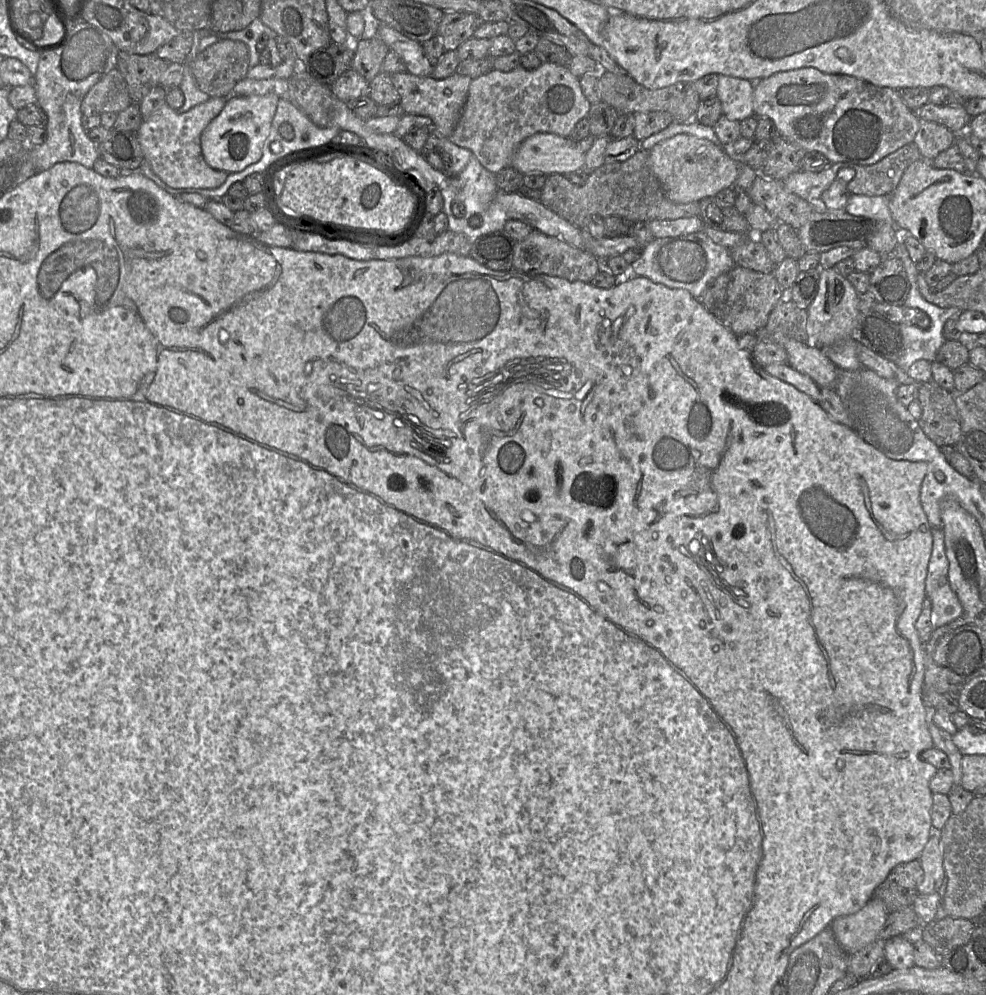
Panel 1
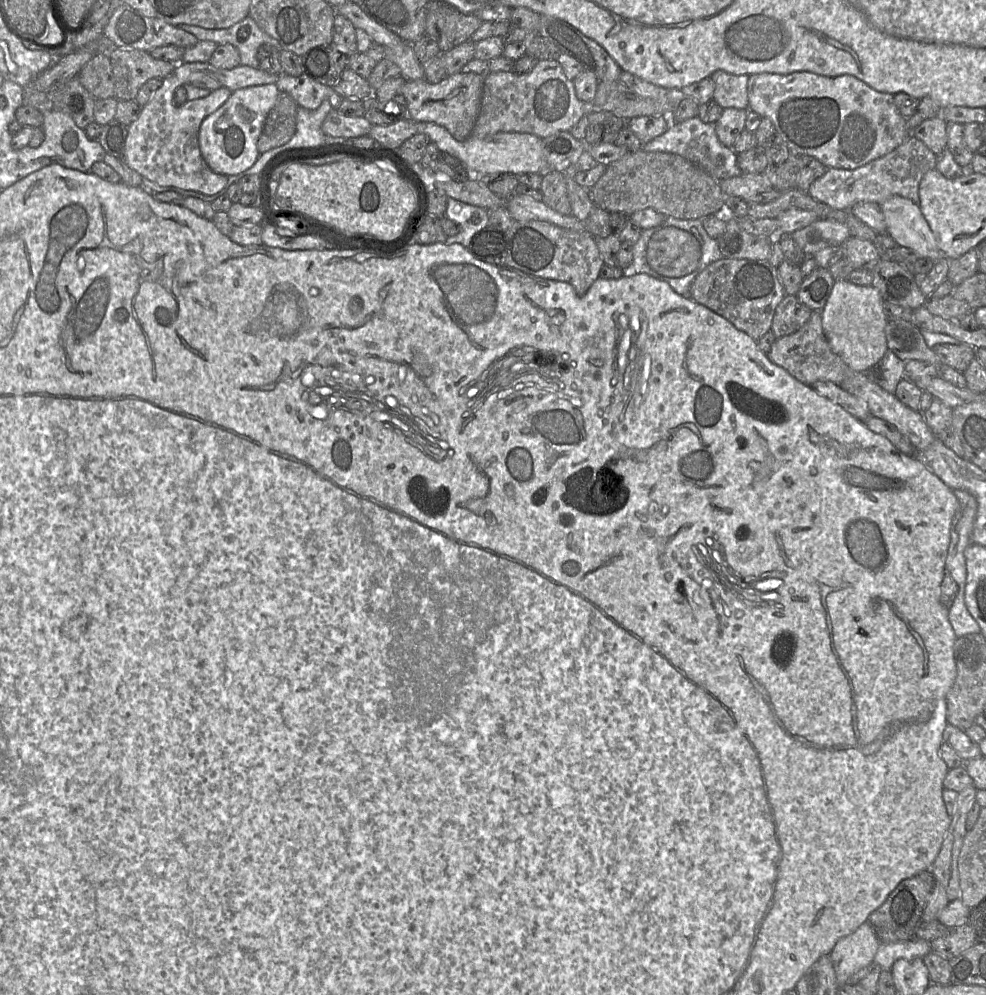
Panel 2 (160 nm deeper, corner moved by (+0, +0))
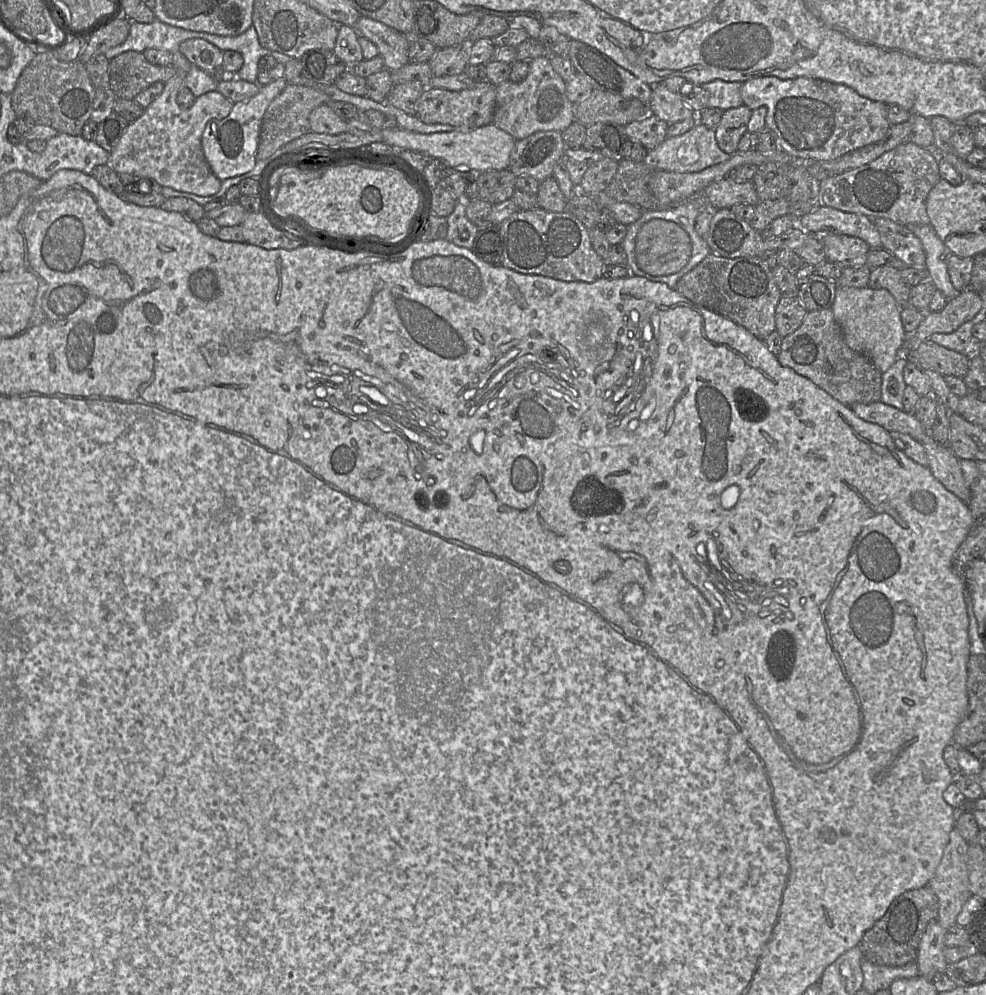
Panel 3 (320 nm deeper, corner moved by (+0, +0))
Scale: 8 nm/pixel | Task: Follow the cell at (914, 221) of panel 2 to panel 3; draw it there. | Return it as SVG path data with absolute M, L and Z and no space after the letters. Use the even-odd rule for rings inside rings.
M930 224L910 227L913 234L919 238L926 255L926 269L929 279L936 289L940 290L947 299L956 297L960 292L951 283L946 257L950 253Z

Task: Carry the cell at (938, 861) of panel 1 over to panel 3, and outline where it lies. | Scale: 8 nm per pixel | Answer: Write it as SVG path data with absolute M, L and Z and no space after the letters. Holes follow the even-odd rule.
M935 920L924 932L916 959L921 976L930 977L938 972L945 973L948 966L943 953L946 931L938 920Z

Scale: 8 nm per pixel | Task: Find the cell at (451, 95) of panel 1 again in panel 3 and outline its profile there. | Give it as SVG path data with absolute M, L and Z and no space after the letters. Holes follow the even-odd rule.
M488 80L475 82L474 86L459 91L426 87L416 103L416 116L426 124L448 124L461 131L471 131L491 124L496 106L497 85Z

